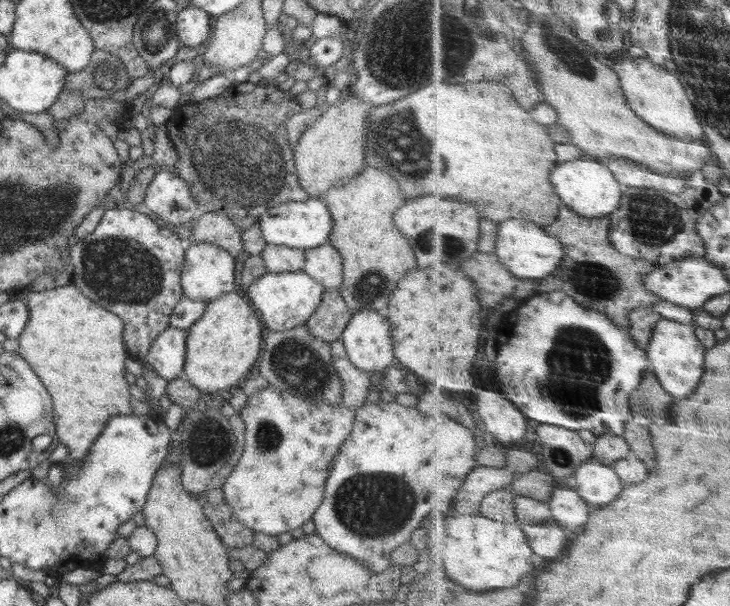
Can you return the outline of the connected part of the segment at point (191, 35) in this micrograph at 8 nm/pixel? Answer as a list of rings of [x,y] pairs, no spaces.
[[[190,4],[179,10],[175,28],[180,47],[197,49],[210,37],[210,15]]]

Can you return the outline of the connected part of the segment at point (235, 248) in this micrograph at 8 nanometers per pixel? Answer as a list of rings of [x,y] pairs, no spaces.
[[[203,212],[197,219],[189,237],[191,242],[209,242],[236,257],[243,250],[241,230],[226,212]]]

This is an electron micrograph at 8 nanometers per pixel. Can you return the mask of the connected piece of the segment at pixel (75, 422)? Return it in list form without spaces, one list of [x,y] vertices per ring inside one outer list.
[[[72,282],[41,292],[28,291],[23,300],[29,310],[29,317],[18,338],[17,352],[38,374],[52,396],[57,439],[68,446],[70,460],[82,460],[112,415],[132,414],[129,384],[124,378],[124,359],[129,356],[123,341],[126,324],[112,311],[84,296]]]

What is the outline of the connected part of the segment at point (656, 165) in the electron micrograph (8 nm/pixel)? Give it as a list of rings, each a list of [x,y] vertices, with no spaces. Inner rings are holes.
[[[526,13],[531,24],[523,36],[524,47],[528,53],[529,65],[539,76],[544,102],[557,108],[560,115],[559,124],[571,135],[572,143],[578,145],[586,154],[607,162],[614,157],[632,159],[649,165],[655,171],[664,175],[681,174],[690,176],[696,170],[701,170],[712,162],[712,149],[706,142],[686,141],[672,136],[646,123],[642,117],[629,105],[621,76],[610,64],[598,60],[594,43],[577,36],[573,26],[560,15],[538,15]]]

